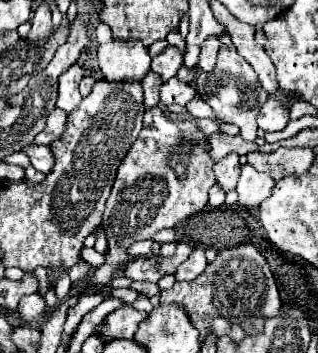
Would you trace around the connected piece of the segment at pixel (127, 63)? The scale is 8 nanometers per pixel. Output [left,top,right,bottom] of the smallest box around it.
[98,40,150,80]

